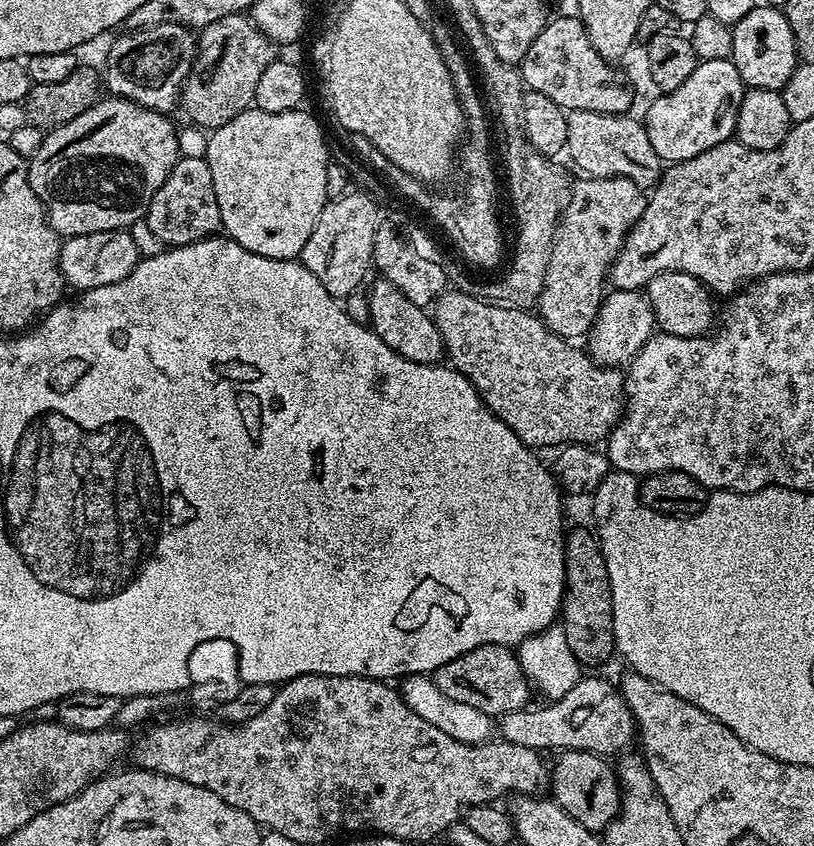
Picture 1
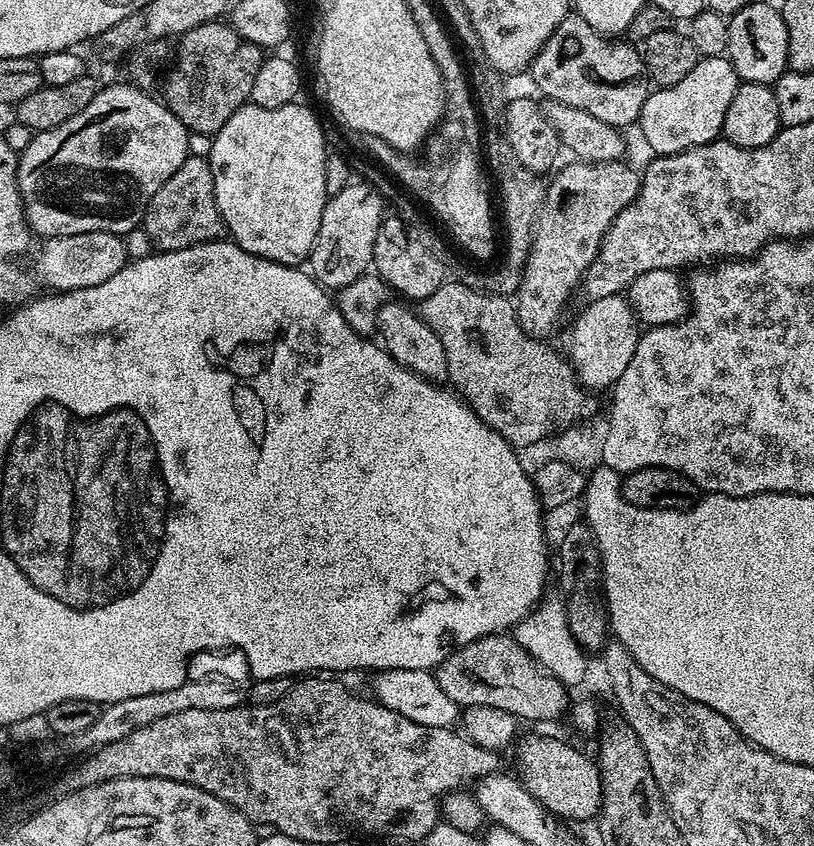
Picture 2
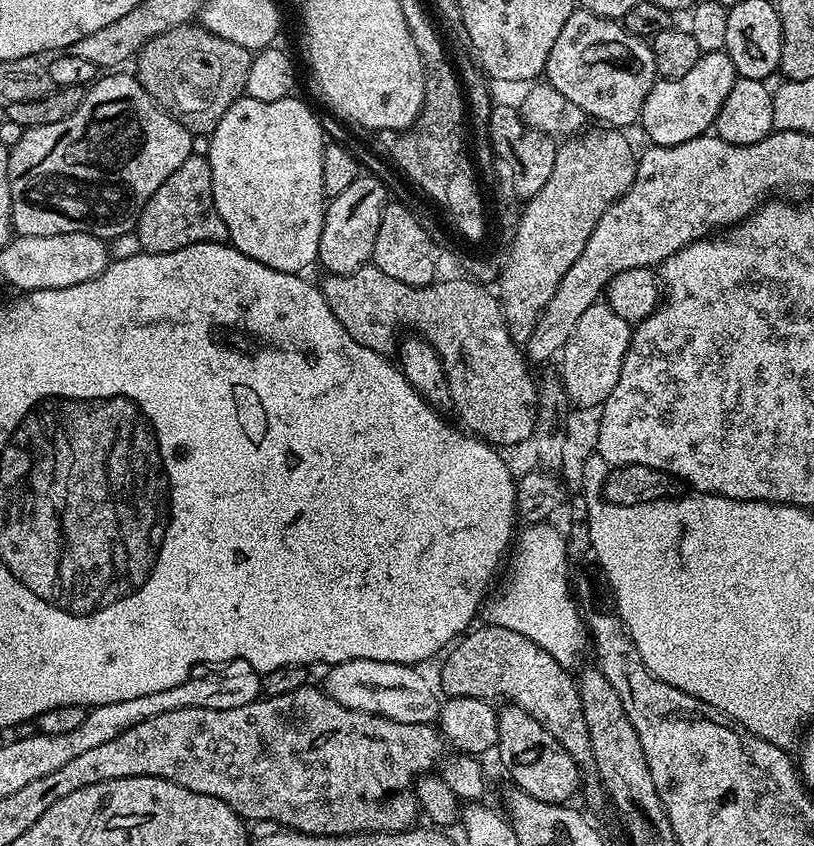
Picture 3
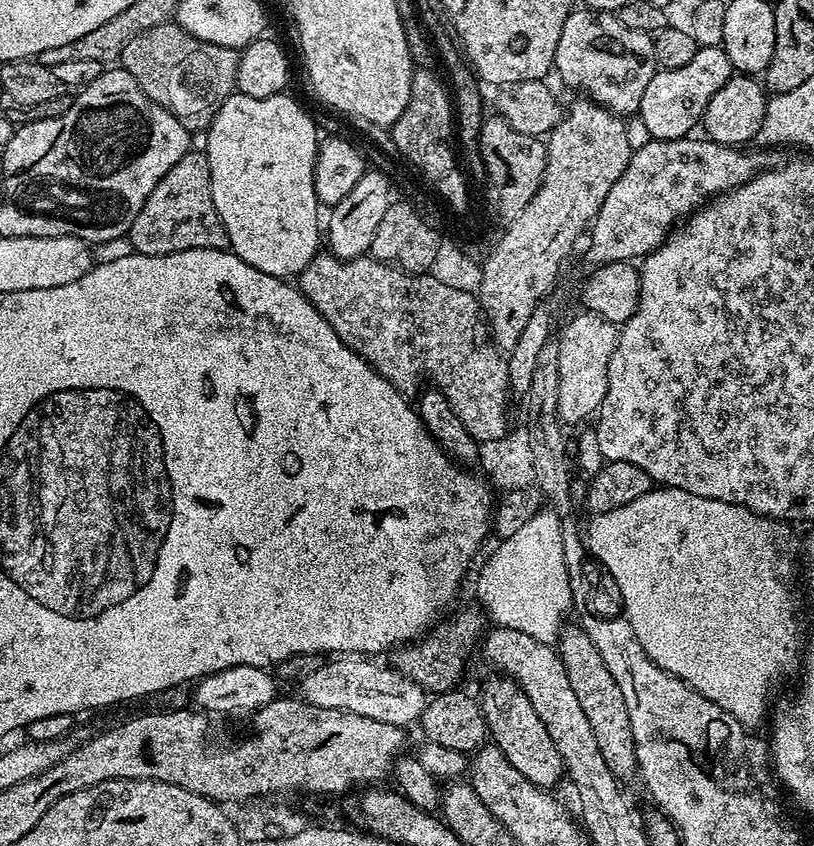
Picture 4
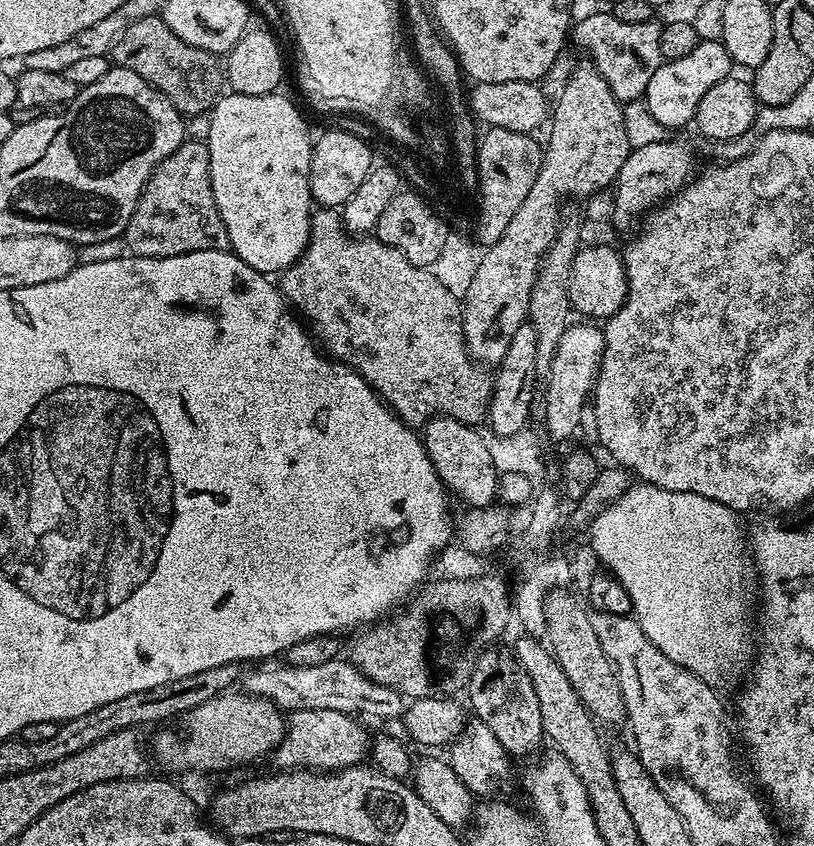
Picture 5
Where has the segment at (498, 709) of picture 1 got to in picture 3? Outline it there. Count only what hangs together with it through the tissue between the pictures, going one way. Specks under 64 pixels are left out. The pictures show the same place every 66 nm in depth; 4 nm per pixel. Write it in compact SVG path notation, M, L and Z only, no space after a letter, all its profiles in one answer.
M485 623L483 627L473 627L451 645L450 651L443 657L439 687L444 687L449 697L479 698L489 702L504 700L500 702L517 704L547 732L554 734L554 738L558 738L566 754L574 758L581 770L591 769L590 734L573 673L554 662L542 646L534 646L534 642L523 634L497 624Z

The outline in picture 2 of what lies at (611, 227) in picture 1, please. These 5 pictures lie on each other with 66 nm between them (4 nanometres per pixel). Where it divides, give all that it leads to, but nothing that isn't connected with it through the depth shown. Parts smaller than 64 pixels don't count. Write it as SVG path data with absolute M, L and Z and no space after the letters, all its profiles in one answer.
M611 160L597 164L571 163L553 178L552 184L550 180L547 185L544 204L540 207L540 215L536 217L536 227L528 245L524 266L514 293L516 317L522 330L528 336L537 338L547 337L547 332L559 322L564 303L579 289L580 279L583 278L584 271L588 269L590 262L594 262L600 243L610 230L614 218L618 218L618 214L622 214L622 210L626 210L626 206L634 202L640 189L641 173L635 172L624 160Z

